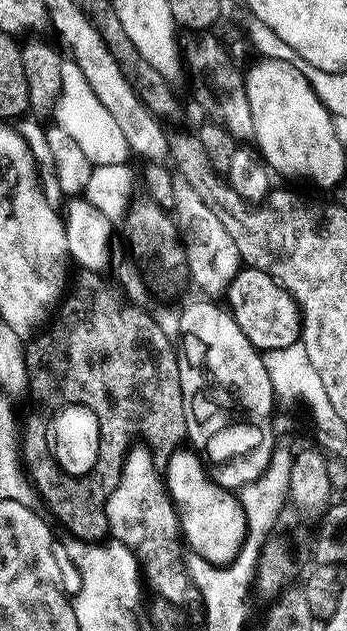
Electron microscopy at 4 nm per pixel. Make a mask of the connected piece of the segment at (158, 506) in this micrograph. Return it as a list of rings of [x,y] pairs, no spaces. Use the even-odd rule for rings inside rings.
[[[134,446],[124,457],[121,469],[121,476],[110,493],[109,499],[105,503],[106,519],[109,522],[109,533],[114,540],[119,536],[129,535],[129,539],[139,539],[139,535],[145,535],[145,539],[159,539],[153,543],[161,543],[163,553],[155,553],[145,558],[144,562],[149,570],[149,577],[153,583],[153,591],[165,603],[170,603],[173,607],[193,607],[198,606],[199,596],[197,587],[190,579],[190,572],[182,566],[181,545],[183,532],[181,520],[177,514],[177,509],[173,499],[169,496],[166,487],[166,480],[162,472],[157,472],[157,467],[153,464],[152,450],[144,451],[143,448]],[[161,557],[171,559],[170,564],[163,563]]]

